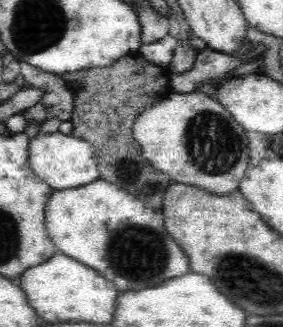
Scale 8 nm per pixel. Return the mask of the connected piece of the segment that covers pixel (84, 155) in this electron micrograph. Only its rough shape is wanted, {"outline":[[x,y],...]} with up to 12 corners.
{"outline":[[29,138],[28,162],[53,190],[98,178],[90,143]]}

